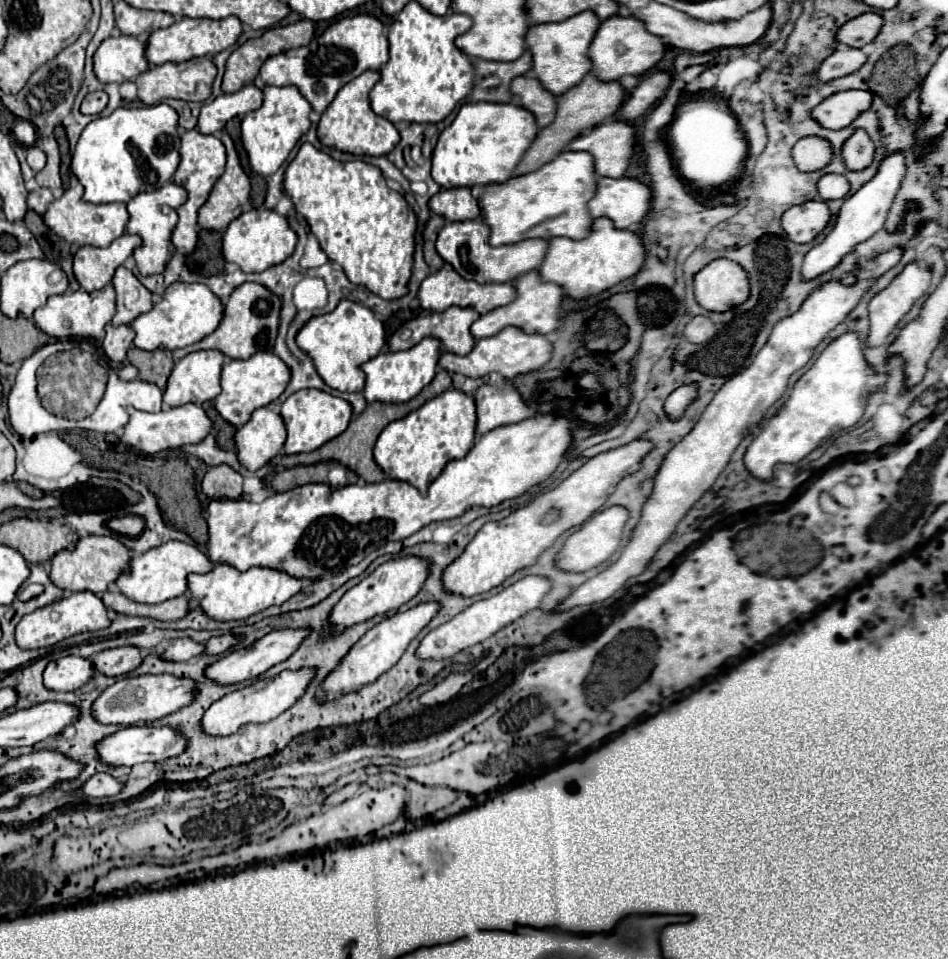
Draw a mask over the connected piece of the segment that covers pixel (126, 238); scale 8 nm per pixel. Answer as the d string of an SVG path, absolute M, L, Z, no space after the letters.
M123 234L115 238L107 248L83 246L73 258L73 274L85 292L101 290L111 282L113 272L125 262L133 250L141 246L141 238L133 234Z

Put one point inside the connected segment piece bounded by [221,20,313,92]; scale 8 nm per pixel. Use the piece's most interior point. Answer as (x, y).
(243, 65)

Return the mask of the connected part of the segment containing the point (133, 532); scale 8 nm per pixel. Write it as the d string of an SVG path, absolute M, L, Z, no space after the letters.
M119 516L119 518L111 518L107 522L107 528L123 536L137 538L145 528L145 520L141 516Z

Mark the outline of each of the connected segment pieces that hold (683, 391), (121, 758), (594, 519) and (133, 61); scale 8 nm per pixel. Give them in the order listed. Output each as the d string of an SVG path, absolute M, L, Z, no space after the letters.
M683 384L675 388L663 402L663 412L669 420L679 420L685 414L685 408L697 400L697 384Z
M129 726L129 728L123 728L123 730L107 736L105 740L101 740L97 744L101 758L111 766L135 766L141 762L161 762L161 760L179 756L181 752L185 752L185 748L187 748L187 740L177 734L177 728L169 728L169 726L159 726L159 728Z
M609 506L603 512L595 512L577 532L573 532L567 538L561 550L561 558L555 564L565 572L585 572L589 568L595 568L607 562L621 544L623 526L627 524L627 520L629 520L629 510L625 506Z
M111 36L107 40L101 42L101 46L97 48L95 56L93 56L93 70L95 76L101 84L121 84L123 80L135 80L139 74L149 70L149 64L145 60L145 42L135 38L135 36Z

